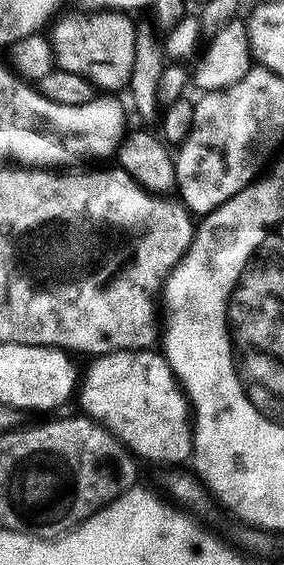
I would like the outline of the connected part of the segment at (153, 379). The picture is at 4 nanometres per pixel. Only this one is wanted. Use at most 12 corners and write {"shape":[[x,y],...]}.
{"shape":[[158,351],[106,352],[82,415],[138,459],[192,459],[189,404]]}

